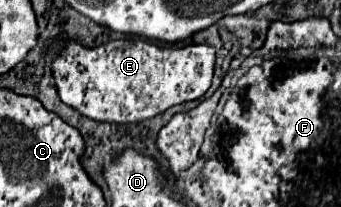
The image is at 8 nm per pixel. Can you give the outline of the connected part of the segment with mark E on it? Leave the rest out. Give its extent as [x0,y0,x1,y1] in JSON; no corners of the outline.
[53,37,215,123]

